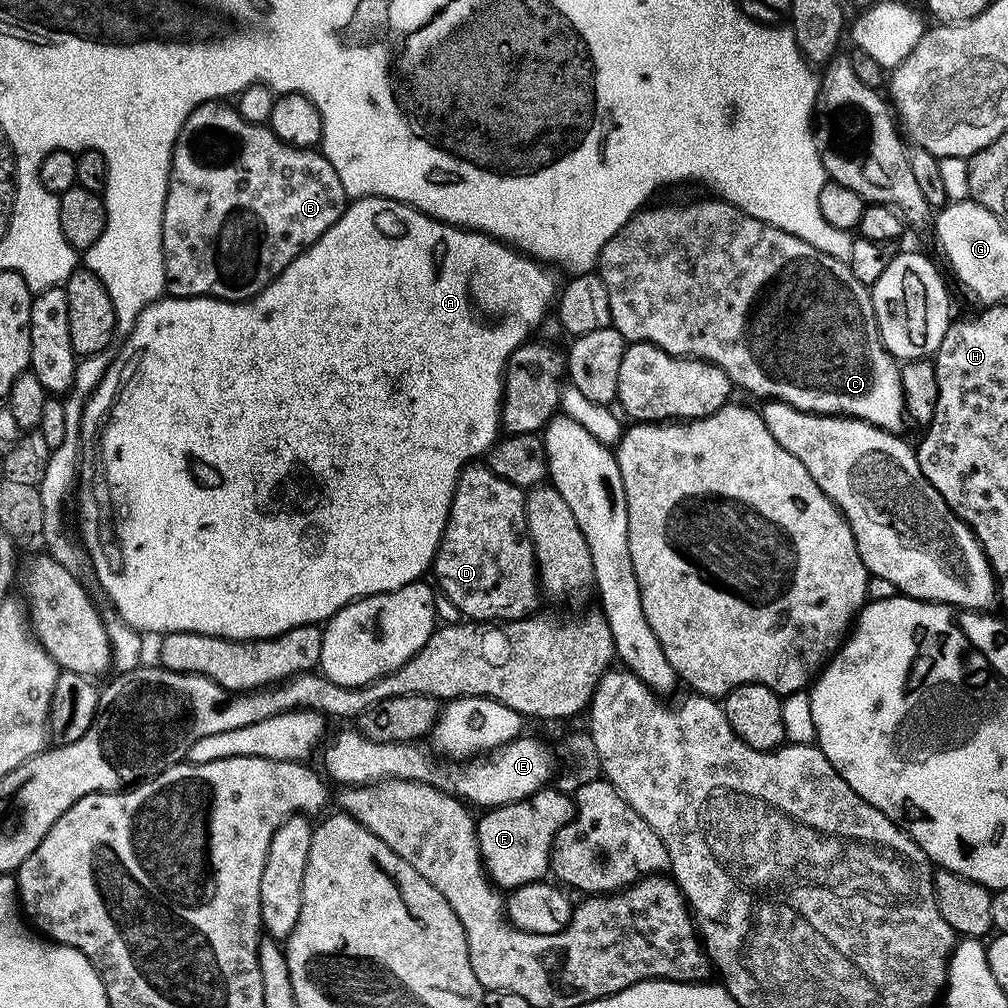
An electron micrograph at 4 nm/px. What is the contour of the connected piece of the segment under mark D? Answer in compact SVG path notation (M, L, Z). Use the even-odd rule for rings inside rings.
M468 462L456 479L448 524L436 549L434 572L440 575L439 591L456 603L456 608L469 620L523 620L533 611L538 588L538 561L532 537L526 531L526 507L519 483L491 471L487 463Z

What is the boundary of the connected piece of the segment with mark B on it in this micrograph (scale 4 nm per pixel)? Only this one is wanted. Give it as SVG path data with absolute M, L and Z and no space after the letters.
M219 99L197 106L186 118L172 148L163 250L166 288L173 296L214 296L218 300L257 296L294 258L316 244L350 203L342 178L338 178L323 151L282 140L268 124L246 122L228 104Z

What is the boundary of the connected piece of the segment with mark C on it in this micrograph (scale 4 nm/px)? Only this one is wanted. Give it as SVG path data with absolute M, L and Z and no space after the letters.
M715 199L688 200L685 204L660 204L657 208L641 207L639 212L635 212L624 223L622 230L615 232L610 242L602 246L598 271L610 294L611 327L617 328L624 335L625 341L644 340L647 344L656 344L675 356L694 356L710 360L728 372L733 385L740 387L741 384L756 396L785 400L787 404L802 408L806 412L855 416L857 419L877 424L888 432L903 433L904 424L906 425L906 405L904 386L900 382L902 368L880 340L880 327L876 325L876 311L872 305L869 285L857 278L847 259L818 250L801 236L754 218L729 200Z

